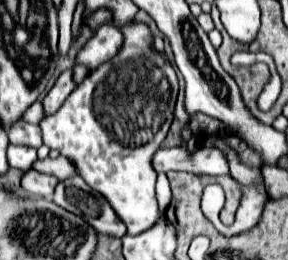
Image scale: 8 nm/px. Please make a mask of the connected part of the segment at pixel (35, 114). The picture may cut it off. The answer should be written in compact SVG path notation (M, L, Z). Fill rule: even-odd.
M39 100L33 102L33 104L23 112L23 120L31 122L31 124L39 124L39 120L41 120L43 116L45 116L45 114L43 114L43 110L41 110L41 102L39 102Z

